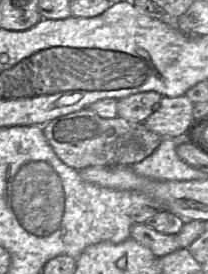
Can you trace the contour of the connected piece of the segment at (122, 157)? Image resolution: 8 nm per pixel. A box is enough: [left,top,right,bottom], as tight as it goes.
[39,108,163,170]

